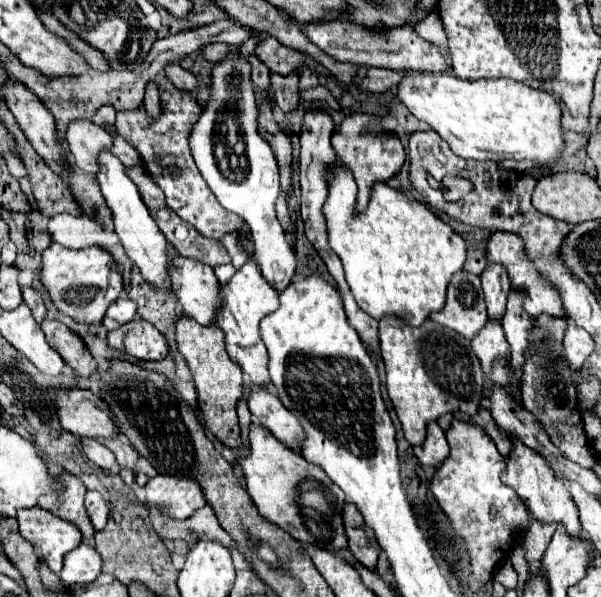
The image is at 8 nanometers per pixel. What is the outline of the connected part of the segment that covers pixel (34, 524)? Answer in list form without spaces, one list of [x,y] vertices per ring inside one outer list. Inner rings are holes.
[[[39,505],[31,509],[19,509],[17,521],[21,535],[35,547],[39,545],[47,567],[59,575],[63,569],[65,553],[79,547],[83,539],[79,529],[75,529],[75,525],[69,521],[63,521],[53,513],[41,509]]]

